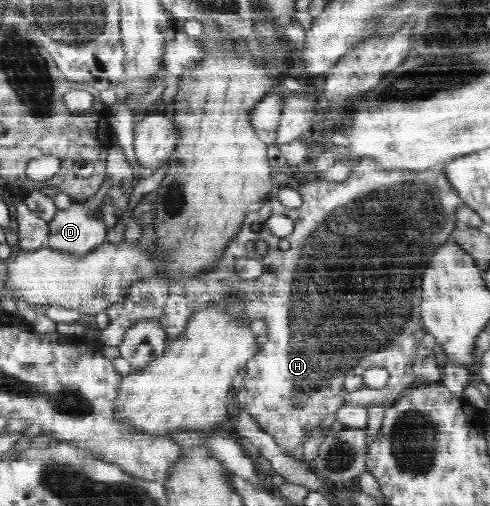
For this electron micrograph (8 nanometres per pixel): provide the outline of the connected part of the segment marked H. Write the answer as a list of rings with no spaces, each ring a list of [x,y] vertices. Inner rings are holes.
[[[363,155],[344,181],[317,180],[310,176],[295,185],[302,199],[300,207],[289,208],[278,198],[269,198],[252,208],[243,231],[230,245],[226,261],[206,279],[181,281],[173,285],[150,275],[135,281],[128,287],[126,303],[111,304],[105,309],[110,322],[98,335],[98,341],[117,346],[131,326],[143,320],[157,322],[168,339],[175,340],[185,333],[190,319],[198,311],[215,310],[243,327],[249,326],[254,319],[263,320],[267,325],[267,342],[263,346],[258,345],[254,357],[247,361],[247,373],[239,391],[236,391],[237,399],[240,407],[274,437],[279,451],[287,454],[305,443],[305,435],[323,423],[327,413],[338,412],[343,403],[390,405],[403,389],[419,382],[412,371],[413,363],[435,356],[436,340],[429,337],[421,323],[422,279],[433,255],[438,253],[437,249],[445,245],[459,227],[458,209],[467,207],[466,201],[447,177],[447,168],[449,161],[439,161],[427,169],[409,169],[386,165],[378,158]],[[272,213],[285,214],[293,220],[295,229],[291,235],[279,238],[271,233],[266,221]],[[257,238],[267,240],[271,246],[265,257],[256,255],[252,249]],[[244,256],[256,258],[263,265],[263,273],[257,279],[244,280],[235,275],[235,261]],[[371,367],[387,369],[387,383],[381,389],[363,384],[355,391],[347,391],[344,385],[346,375],[351,371],[361,375]]]

